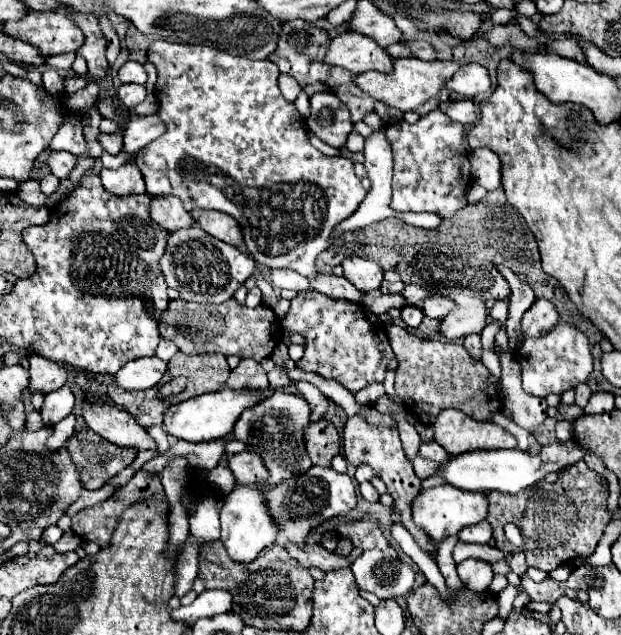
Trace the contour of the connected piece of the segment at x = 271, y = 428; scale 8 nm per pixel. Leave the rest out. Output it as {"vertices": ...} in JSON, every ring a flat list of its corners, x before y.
{"vertices":[[282,389,270,393,260,403,256,403,252,409,246,409,236,425,234,425,234,437,246,443,250,453,260,453,270,477,264,481,266,485,276,485,292,477,300,477,300,473,306,473,312,467,312,461,304,449,304,429,310,425,310,405,302,395,286,393]]}

